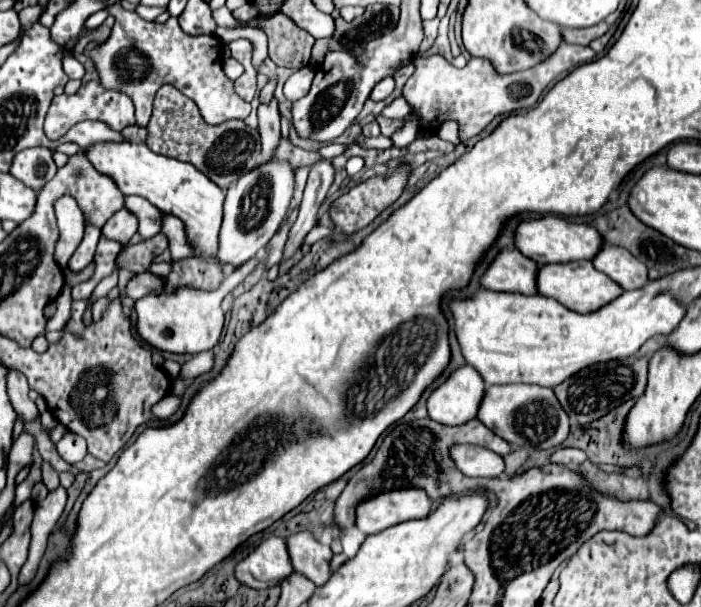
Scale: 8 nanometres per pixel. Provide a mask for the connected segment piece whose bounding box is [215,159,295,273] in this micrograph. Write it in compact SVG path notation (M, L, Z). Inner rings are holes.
M273 159L271 163L257 167L249 175L243 175L227 189L225 197L225 217L219 233L219 251L215 255L215 263L223 267L227 273L229 269L241 267L249 259L253 259L277 233L289 201L293 197L293 171L289 163Z

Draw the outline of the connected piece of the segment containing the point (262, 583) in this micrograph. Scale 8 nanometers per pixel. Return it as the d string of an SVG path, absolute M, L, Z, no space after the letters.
M281 537L265 539L235 567L237 581L253 589L275 587L291 573L291 559L287 555L285 539Z

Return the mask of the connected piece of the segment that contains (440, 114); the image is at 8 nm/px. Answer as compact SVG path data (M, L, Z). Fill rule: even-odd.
M561 43L557 51L539 65L527 71L501 75L493 69L489 59L483 57L471 57L463 69L453 67L441 55L415 57L415 73L409 77L403 89L403 97L413 105L411 121L403 129L393 133L391 139L395 141L395 147L407 147L411 141L415 141L419 131L437 129L443 121L455 119L461 125L461 141L467 141L479 135L497 115L505 115L517 109L531 109L549 87L549 83L553 83L559 75L573 71L577 65L589 63L593 59L595 51L591 47Z

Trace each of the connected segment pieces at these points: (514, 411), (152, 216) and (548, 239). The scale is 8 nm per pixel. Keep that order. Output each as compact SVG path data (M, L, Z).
M491 385L479 403L477 419L507 443L529 451L561 445L569 435L569 417L559 405L553 389L539 385Z
M125 197L125 207L129 211L135 211L137 219L139 219L139 233L143 239L155 237L161 231L161 221L163 221L163 211L159 211L155 205L147 203L147 199L143 197Z
M543 215L539 219L523 219L515 229L515 247L535 263L569 263L579 259L593 259L603 243L595 227L585 223L571 223L557 215Z

